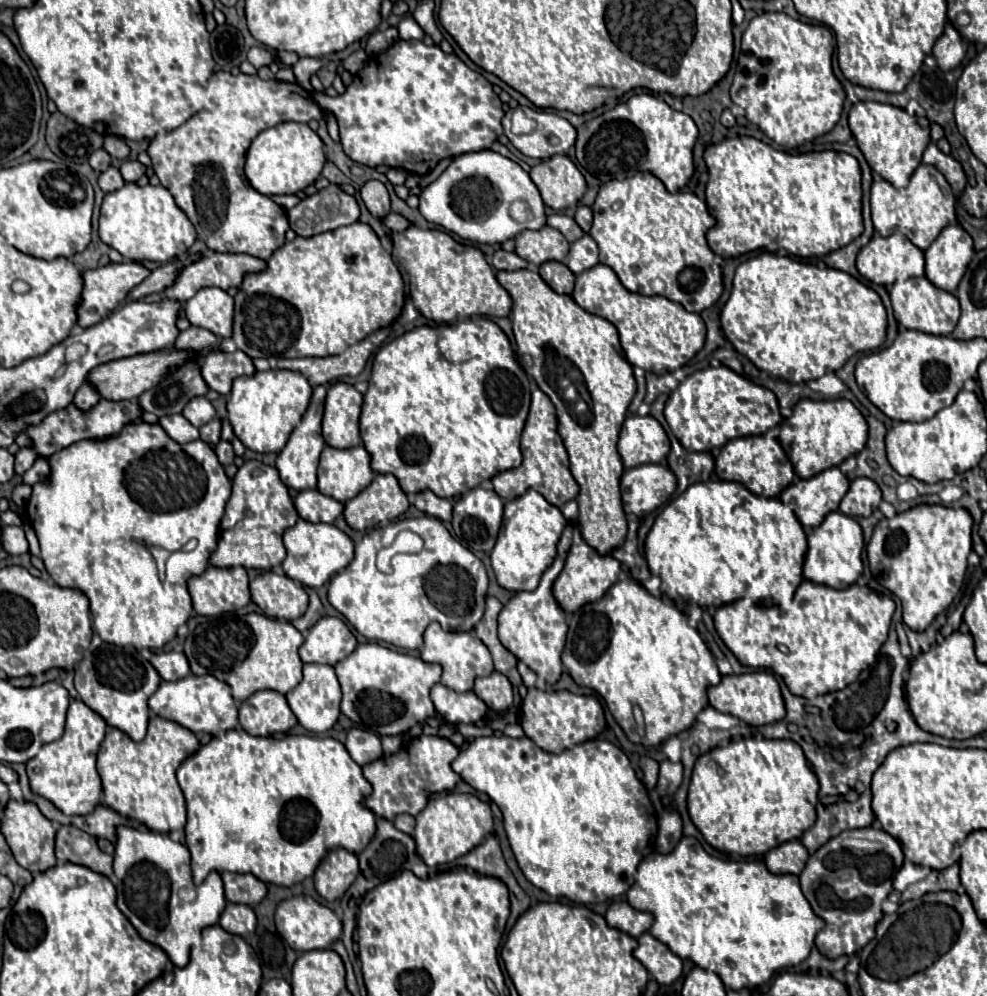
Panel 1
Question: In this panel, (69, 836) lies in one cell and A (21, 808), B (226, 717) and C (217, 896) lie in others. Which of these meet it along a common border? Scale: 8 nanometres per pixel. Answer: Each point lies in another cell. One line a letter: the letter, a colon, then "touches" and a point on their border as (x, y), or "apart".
A: touches (55, 844)
B: apart
C: touches (112, 867)

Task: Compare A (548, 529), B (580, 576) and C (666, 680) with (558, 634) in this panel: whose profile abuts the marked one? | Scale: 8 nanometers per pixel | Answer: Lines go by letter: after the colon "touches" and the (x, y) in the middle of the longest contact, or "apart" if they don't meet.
A: touches (549, 566)
B: touches (557, 576)
C: touches (564, 643)

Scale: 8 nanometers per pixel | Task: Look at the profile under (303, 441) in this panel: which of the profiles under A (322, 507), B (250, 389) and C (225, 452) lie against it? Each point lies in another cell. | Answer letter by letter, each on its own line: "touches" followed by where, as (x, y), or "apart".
A: touches (308, 489)
B: touches (300, 420)
C: apart

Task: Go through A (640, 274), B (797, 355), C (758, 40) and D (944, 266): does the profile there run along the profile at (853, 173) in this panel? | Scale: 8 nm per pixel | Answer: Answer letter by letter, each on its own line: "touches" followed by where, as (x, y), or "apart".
A: touches (710, 228)
B: touches (783, 255)
C: touches (778, 146)
D: apart

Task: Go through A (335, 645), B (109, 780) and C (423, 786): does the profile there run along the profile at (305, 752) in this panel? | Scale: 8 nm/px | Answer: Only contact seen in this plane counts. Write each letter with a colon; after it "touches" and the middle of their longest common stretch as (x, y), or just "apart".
A: apart
B: touches (181, 790)
C: touches (370, 794)

